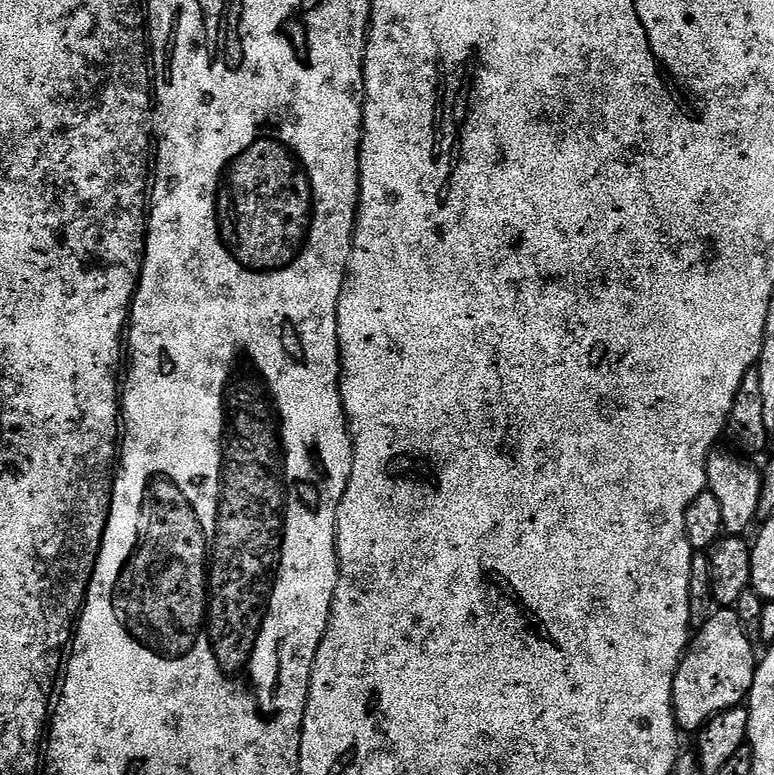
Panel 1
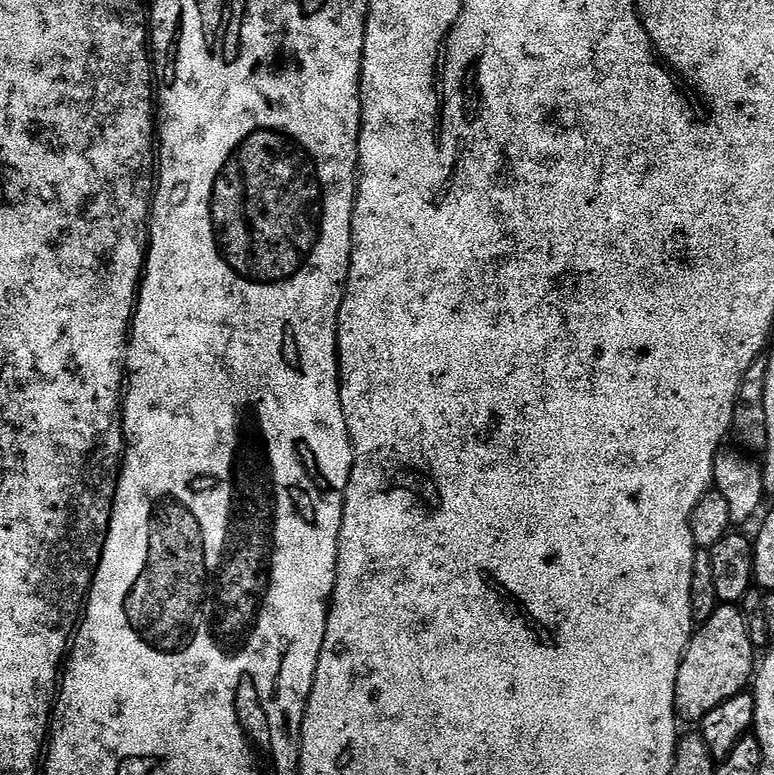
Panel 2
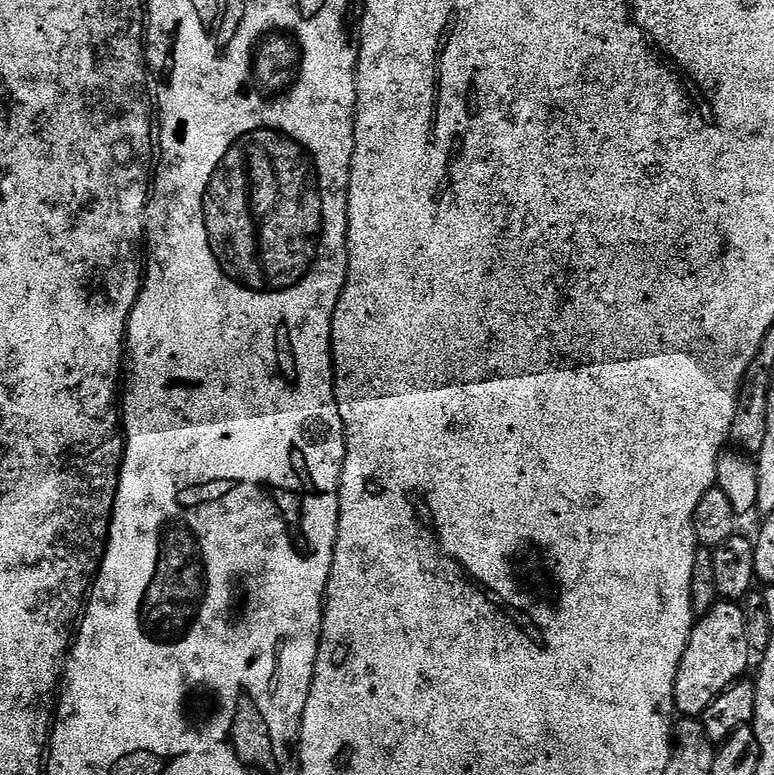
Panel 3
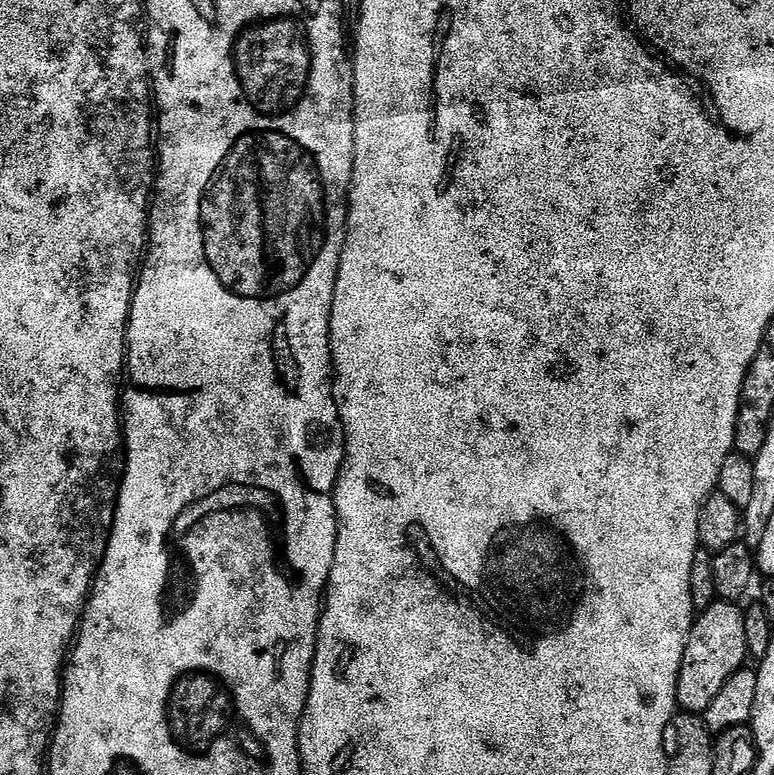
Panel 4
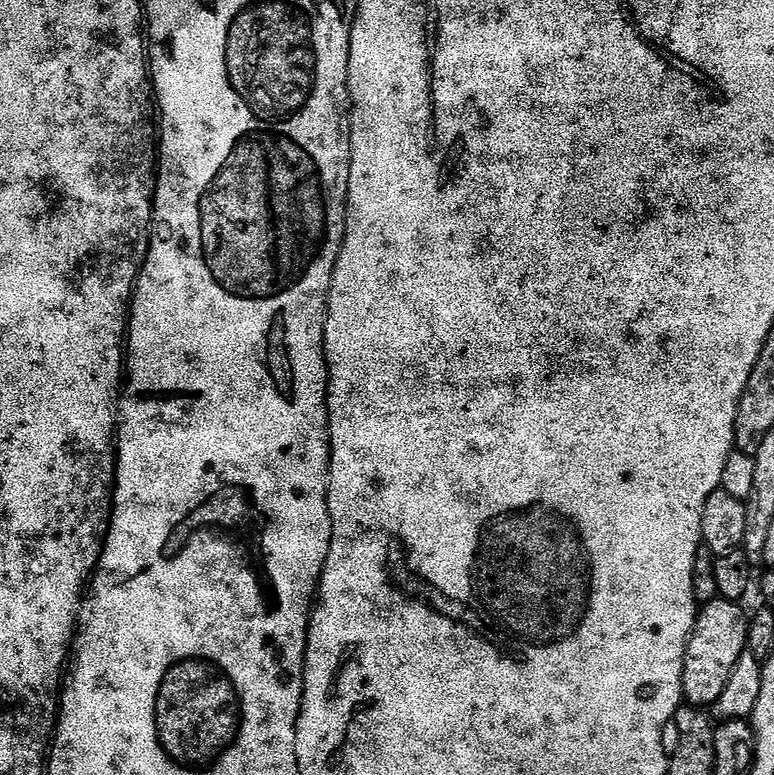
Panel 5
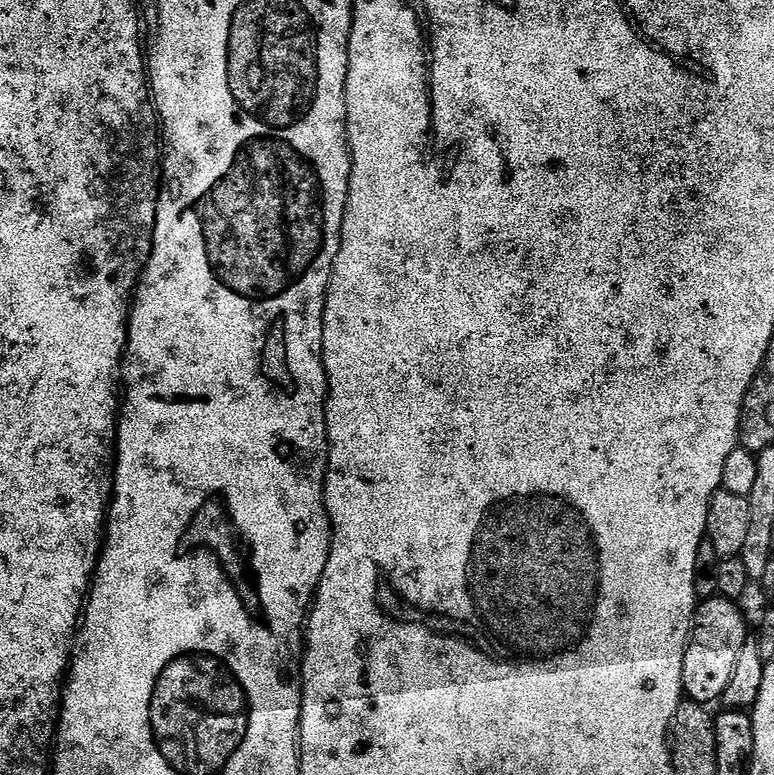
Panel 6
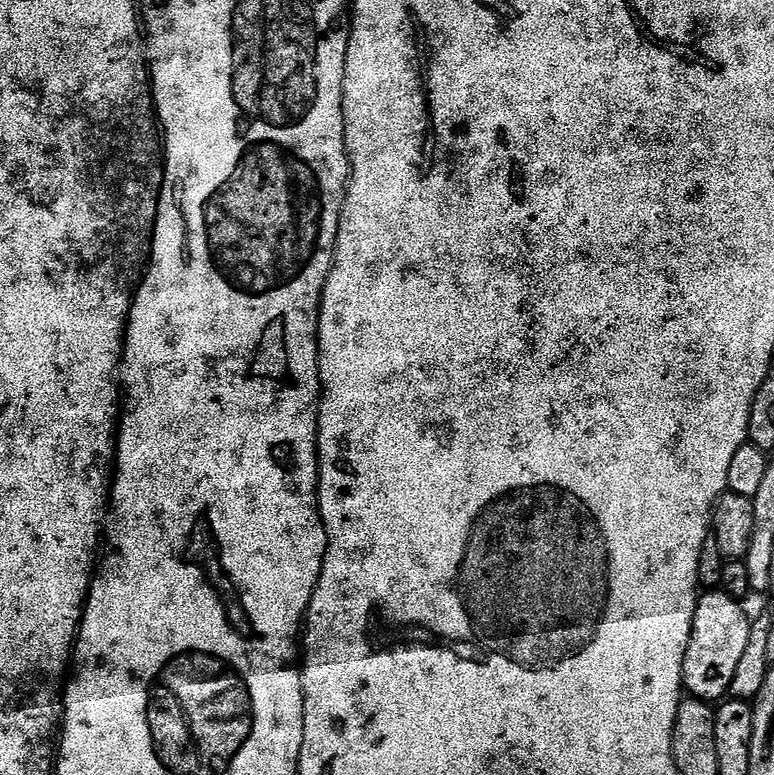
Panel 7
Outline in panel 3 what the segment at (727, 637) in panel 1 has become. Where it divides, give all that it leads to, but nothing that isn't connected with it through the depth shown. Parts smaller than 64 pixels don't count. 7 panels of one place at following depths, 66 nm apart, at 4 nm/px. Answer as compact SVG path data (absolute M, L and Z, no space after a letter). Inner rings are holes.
M736 602L716 603L705 616L695 621L692 637L682 654L674 686L676 712L684 718L703 716L706 706L710 706L714 698L721 696L747 673L744 671L748 668L748 658L750 651L744 608Z

